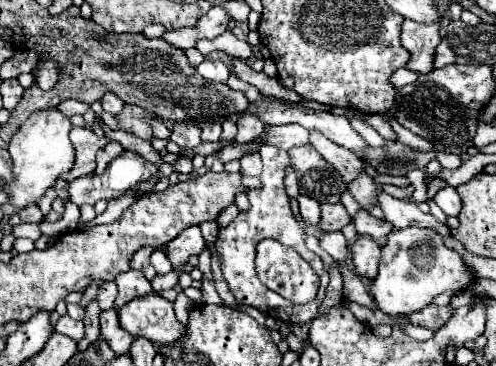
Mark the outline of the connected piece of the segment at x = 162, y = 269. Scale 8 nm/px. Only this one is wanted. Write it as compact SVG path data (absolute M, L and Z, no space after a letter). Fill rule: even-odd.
M155 250L155 252L151 254L151 264L153 264L153 268L157 270L157 274L169 274L169 272L173 270L169 258L167 258L161 250Z

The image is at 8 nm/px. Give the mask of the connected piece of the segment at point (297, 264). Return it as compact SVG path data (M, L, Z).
M277 240L257 244L255 264L259 280L275 292L279 292L279 282L319 282L299 252Z

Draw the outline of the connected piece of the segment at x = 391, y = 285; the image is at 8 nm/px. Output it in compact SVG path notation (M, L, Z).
M403 228L403 230L393 230L387 238L389 240L383 246L379 274L375 276L375 280L371 284L371 294L381 312L385 312L389 316L411 314L411 312L417 312L417 310L429 306L431 300L443 292L459 292L461 288L465 288L465 290L471 288L471 284L475 280L473 272L467 268L467 264L455 250L445 246L445 240L437 230L433 230L433 228Z

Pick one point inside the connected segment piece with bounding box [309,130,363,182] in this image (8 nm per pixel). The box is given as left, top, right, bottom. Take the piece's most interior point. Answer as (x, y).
(349, 165)

